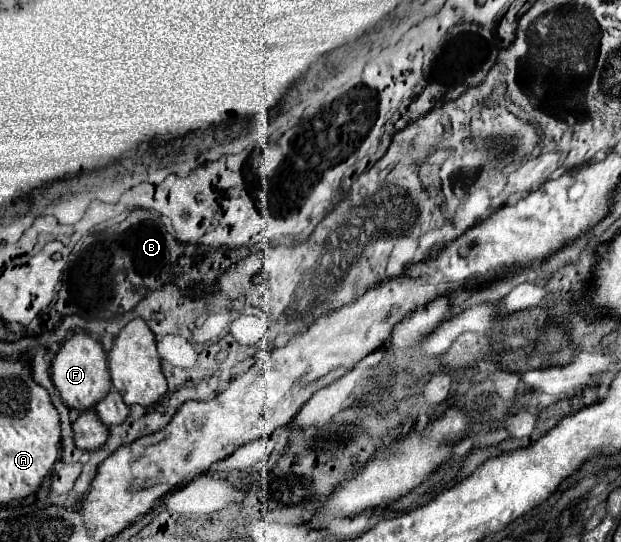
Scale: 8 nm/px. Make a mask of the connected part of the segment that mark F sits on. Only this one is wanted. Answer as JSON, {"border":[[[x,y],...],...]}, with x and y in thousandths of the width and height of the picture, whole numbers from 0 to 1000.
{"border":[[[119,616],[93,646],[93,653],[90,653],[87,668],[84,668],[81,690],[84,690],[87,712],[93,716],[93,727],[97,727],[100,742],[110,753],[119,753],[126,760],[148,756],[151,745],[158,745],[158,738],[164,738],[164,731],[180,720],[171,649],[167,649],[164,635],[158,627],[151,627],[145,616]]]}

